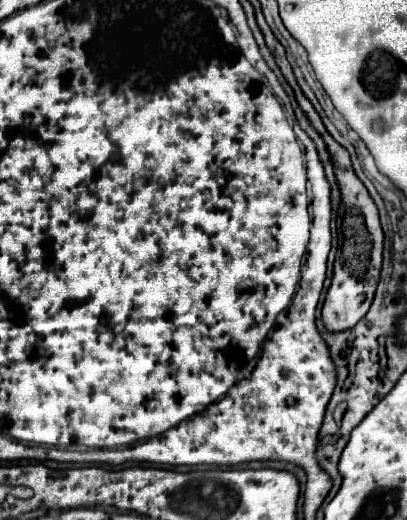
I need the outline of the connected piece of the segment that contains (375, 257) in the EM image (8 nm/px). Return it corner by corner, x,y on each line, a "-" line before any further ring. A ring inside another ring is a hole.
299,87
295,89
295,99
297,99
299,107
305,111
313,129
323,137
327,151
331,155
335,179
337,179
337,185
341,191
341,203
343,205
339,207
339,215
337,215
339,259
335,259
333,279
331,279
331,285
327,289
327,297
323,303
323,323
325,323
327,331
335,333
335,331
345,331
345,329
353,327
371,307
371,301
373,301
373,295
377,289
377,281
379,281
379,271
381,271
383,229
379,225
377,207
375,207
369,191
365,189
365,185
359,181
359,177
355,175
355,171
351,167
349,153
327,133
321,117
317,115
317,111
313,109
313,105
309,103
309,99
303,95
303,91

